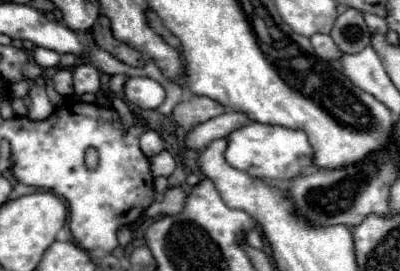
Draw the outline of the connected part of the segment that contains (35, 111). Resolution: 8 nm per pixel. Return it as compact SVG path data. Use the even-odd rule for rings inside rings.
M29 80L29 98L31 98L31 106L29 106L31 120L45 120L47 116L51 116L53 106L45 94L45 88L33 84L33 80Z

